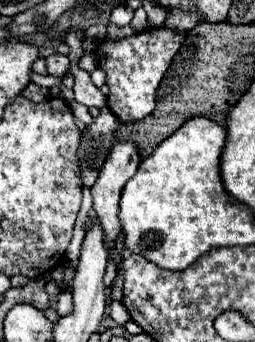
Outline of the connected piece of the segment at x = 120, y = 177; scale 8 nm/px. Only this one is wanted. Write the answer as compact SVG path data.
M115 144L111 154L107 156L107 162L103 166L103 172L99 174L95 186L91 188L93 194L93 210L95 216L103 228L103 240L107 244L107 250L111 252L115 238L121 232L119 224L119 196L123 190L123 184L135 176L139 168L139 152L135 144Z

